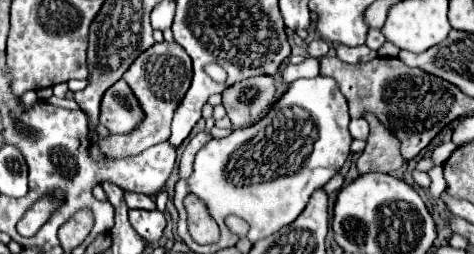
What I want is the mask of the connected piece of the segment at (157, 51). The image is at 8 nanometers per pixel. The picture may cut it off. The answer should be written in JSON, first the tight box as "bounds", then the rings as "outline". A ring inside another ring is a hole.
{"bounds":[98,41,192,159],"outline":[[[168,41],[156,43],[154,47],[150,47],[150,51],[144,51],[130,65],[130,69],[124,75],[124,81],[136,95],[136,99],[144,111],[144,119],[142,119],[142,125],[138,125],[134,131],[130,131],[126,135],[110,135],[106,141],[98,141],[102,153],[108,159],[122,159],[122,157],[138,155],[152,145],[168,141],[172,115],[178,109],[180,101],[184,99],[184,95],[190,87],[190,81],[192,81],[192,59],[178,43],[168,43]]]}

